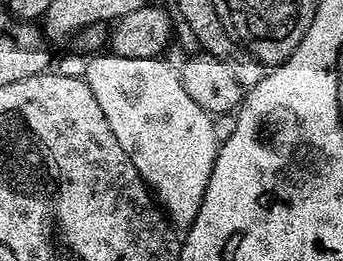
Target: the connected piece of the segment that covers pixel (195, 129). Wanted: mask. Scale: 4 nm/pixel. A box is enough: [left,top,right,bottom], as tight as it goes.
[81,53,220,229]

